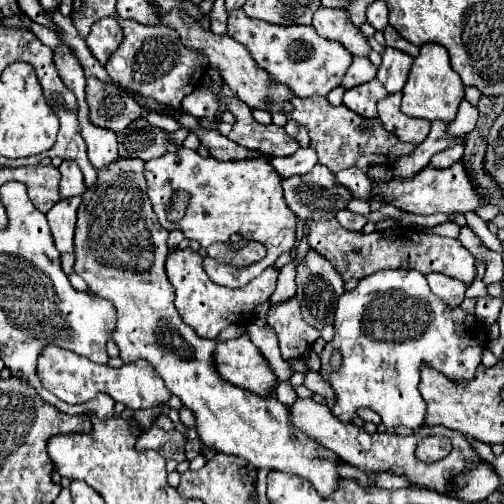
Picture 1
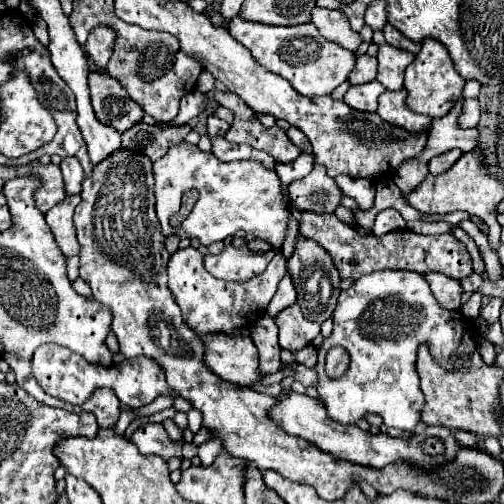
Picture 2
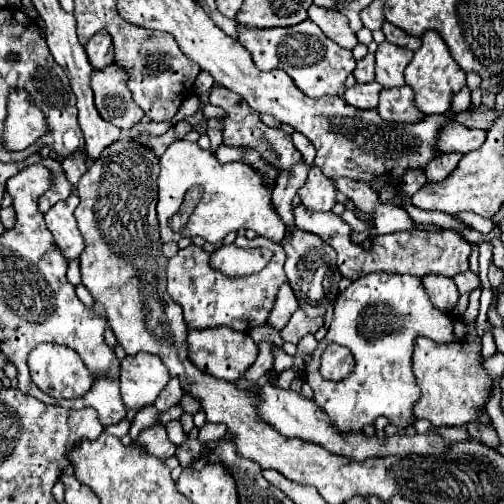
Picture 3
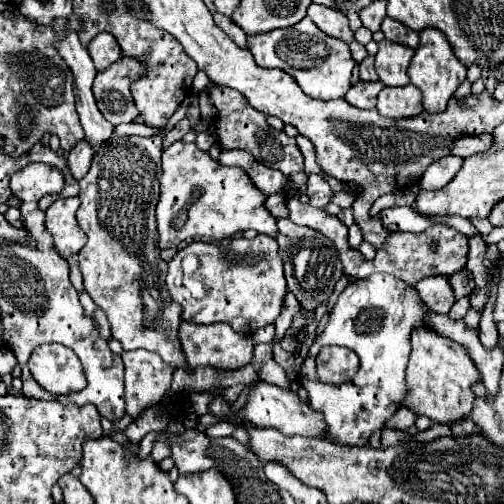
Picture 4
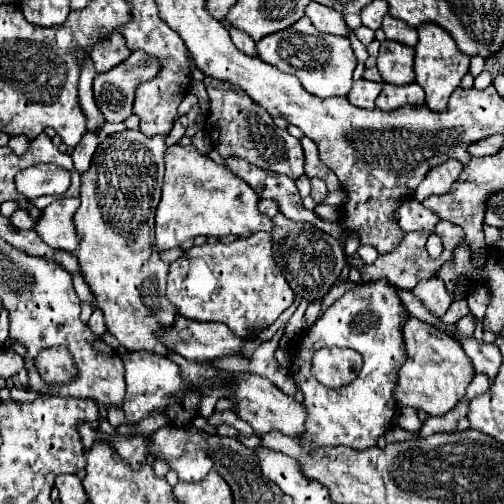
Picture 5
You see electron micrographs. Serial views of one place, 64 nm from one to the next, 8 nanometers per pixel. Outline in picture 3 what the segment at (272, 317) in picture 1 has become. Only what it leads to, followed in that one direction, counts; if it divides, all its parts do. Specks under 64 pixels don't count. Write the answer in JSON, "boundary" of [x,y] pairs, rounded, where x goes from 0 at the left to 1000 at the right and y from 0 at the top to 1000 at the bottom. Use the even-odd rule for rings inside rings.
{"boundary":[[[591,611],[591,615],[579,623],[579,631],[575,631],[575,639],[567,643],[567,651],[563,651],[556,663],[560,663],[560,675],[591,683],[591,675],[595,675],[603,663],[627,659],[627,655],[635,651],[635,643],[639,643],[639,635],[615,635],[615,631],[599,619],[599,611]]]}

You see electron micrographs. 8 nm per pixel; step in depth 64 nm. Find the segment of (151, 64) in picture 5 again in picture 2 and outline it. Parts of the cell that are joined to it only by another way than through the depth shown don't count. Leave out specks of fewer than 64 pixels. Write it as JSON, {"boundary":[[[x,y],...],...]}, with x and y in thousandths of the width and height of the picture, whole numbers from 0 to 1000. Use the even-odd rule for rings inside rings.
{"boundary":[[[187,139],[175,167],[183,183],[183,214],[194,238],[230,254],[234,262],[250,262],[282,238],[282,214],[258,198],[250,175],[226,151]]]}

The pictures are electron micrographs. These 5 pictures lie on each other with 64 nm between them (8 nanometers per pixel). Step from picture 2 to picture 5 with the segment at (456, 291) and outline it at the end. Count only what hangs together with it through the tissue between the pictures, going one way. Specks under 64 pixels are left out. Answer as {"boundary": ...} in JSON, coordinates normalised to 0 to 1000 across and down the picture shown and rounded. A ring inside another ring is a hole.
{"boundary":[[[853,552],[853,556],[837,556],[817,583],[825,591],[837,595],[837,603],[849,611],[849,619],[857,619],[861,627],[881,627],[881,619],[889,615],[889,607],[897,603],[893,583],[885,579],[881,563],[869,552]]]}

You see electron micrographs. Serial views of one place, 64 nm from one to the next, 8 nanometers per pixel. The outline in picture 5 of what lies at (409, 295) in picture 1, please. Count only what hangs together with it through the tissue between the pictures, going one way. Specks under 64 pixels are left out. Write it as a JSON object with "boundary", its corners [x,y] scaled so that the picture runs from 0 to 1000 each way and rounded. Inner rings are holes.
{"boundary":[[[766,556],[702,567],[675,595],[651,607],[631,635],[595,663],[591,679],[575,683],[575,738],[591,774],[603,782],[603,806],[611,817],[603,857],[591,865],[599,893],[611,901],[651,885],[690,885],[702,893],[726,893],[746,885],[750,869],[766,861],[786,825],[786,794],[778,786],[786,734],[802,718],[798,639],[806,611],[798,607],[786,571]],[[635,687],[675,687],[710,694],[722,710],[710,754],[683,774],[643,774],[635,758],[619,758],[615,714]]]}

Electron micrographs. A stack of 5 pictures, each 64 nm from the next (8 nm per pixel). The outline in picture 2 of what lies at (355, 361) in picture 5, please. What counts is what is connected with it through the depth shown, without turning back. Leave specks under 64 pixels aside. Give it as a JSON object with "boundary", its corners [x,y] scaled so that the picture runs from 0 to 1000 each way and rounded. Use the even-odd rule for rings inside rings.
{"boundary":[[[663,687],[659,694],[651,694],[647,702],[647,742],[655,750],[675,750],[690,738],[690,722],[694,722],[694,706],[683,690],[675,687]]]}

